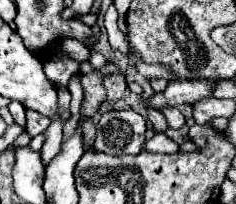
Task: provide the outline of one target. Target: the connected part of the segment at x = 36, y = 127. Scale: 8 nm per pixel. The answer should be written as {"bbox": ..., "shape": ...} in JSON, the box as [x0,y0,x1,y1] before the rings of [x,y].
{"bbox":[25,110,51,138],"shape":[[[27,110],[27,124],[25,124],[25,128],[27,128],[27,132],[31,138],[35,138],[35,136],[41,134],[41,132],[45,132],[49,124],[51,124],[51,122],[49,122],[45,116],[39,116],[39,112]]]}

